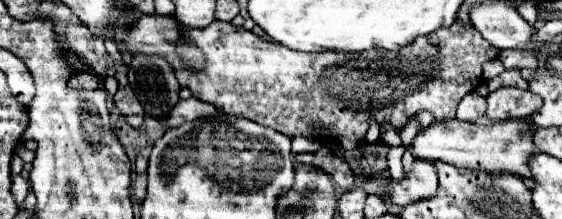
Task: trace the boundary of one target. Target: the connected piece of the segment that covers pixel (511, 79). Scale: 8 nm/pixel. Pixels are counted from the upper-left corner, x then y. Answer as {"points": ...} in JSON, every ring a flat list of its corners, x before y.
{"points":[[510,68,510,70,504,70,500,76,486,80,488,94,492,94,492,90,498,90,502,86,518,86,518,88,528,90,528,82,522,78,522,68]]}

